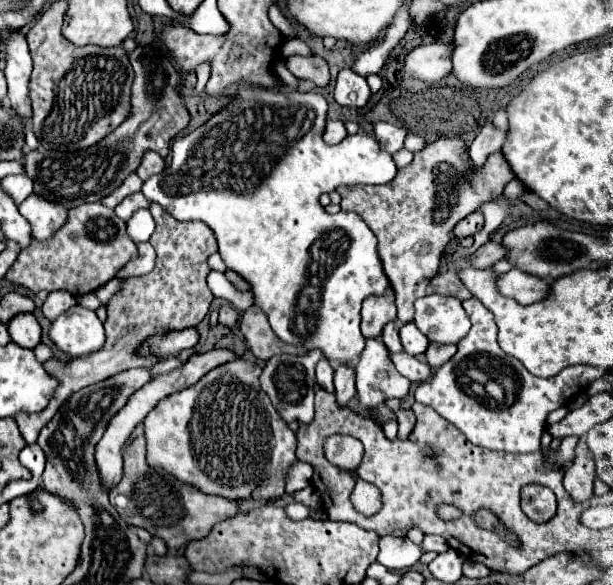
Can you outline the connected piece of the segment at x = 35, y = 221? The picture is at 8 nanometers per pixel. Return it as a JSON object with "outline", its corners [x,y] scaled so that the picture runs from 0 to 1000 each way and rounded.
{"outline":[[[55,330],[29,357],[33,368],[49,381],[52,405],[59,412],[78,412],[108,381],[111,368],[98,350],[82,350],[82,344],[69,344],[69,337]]]}

